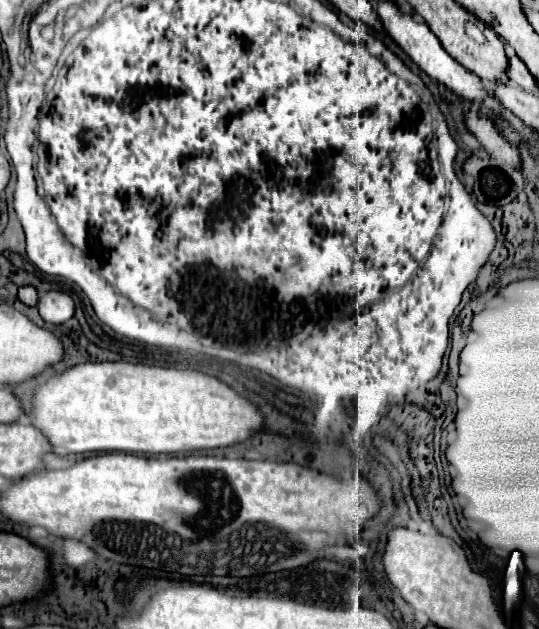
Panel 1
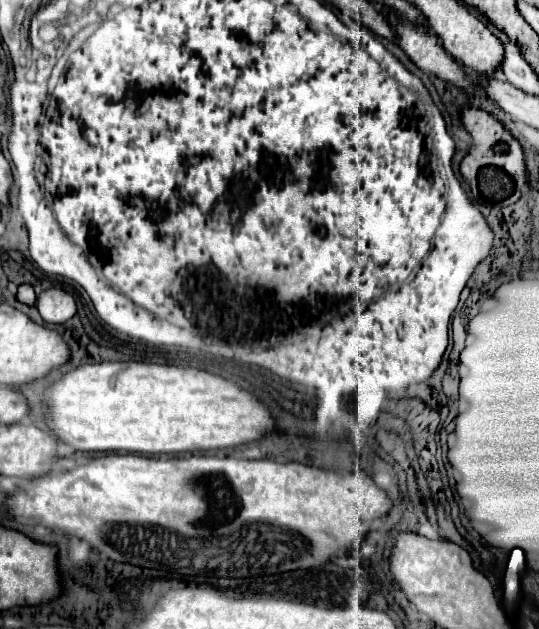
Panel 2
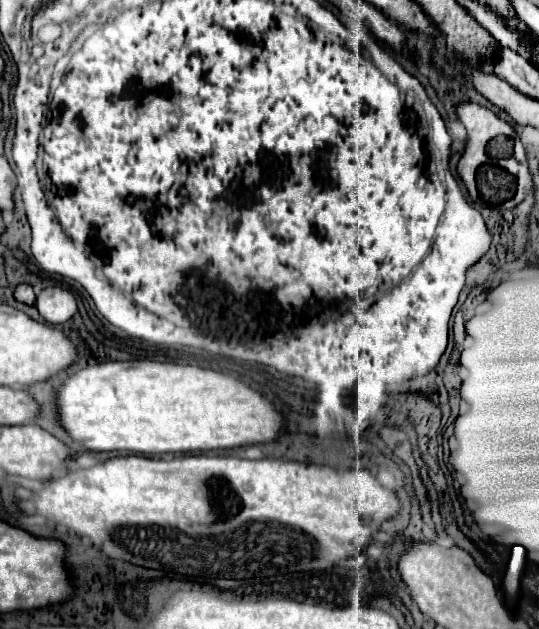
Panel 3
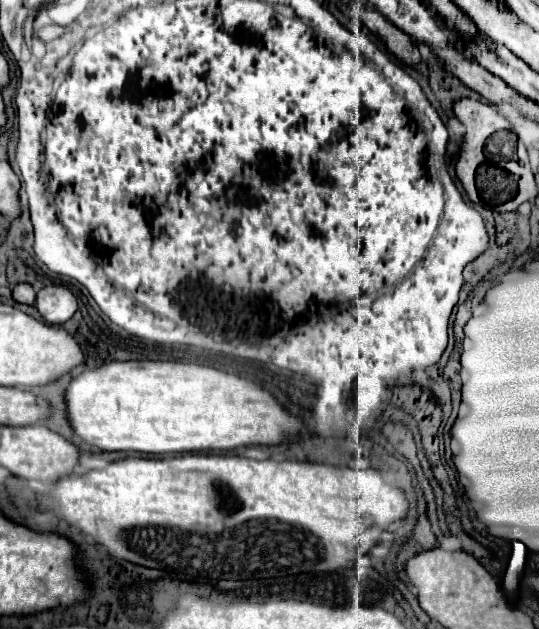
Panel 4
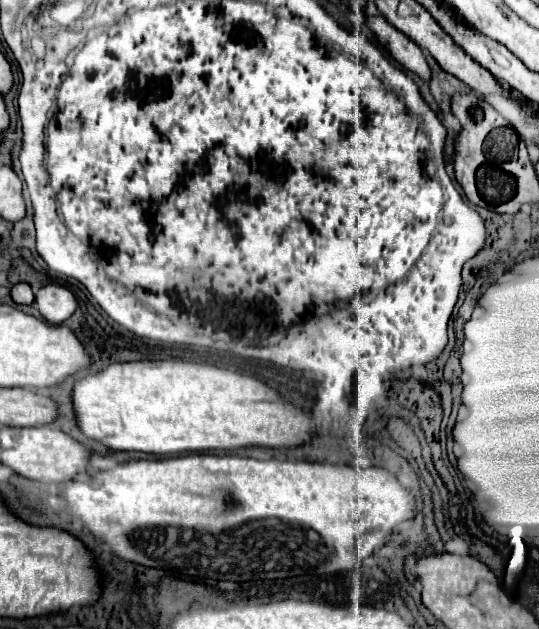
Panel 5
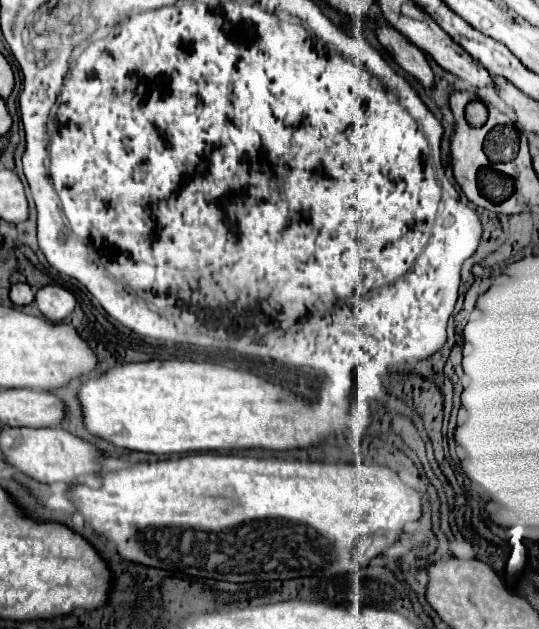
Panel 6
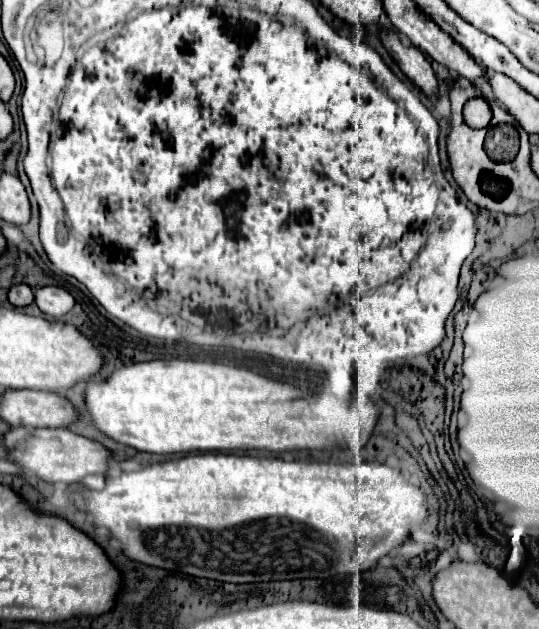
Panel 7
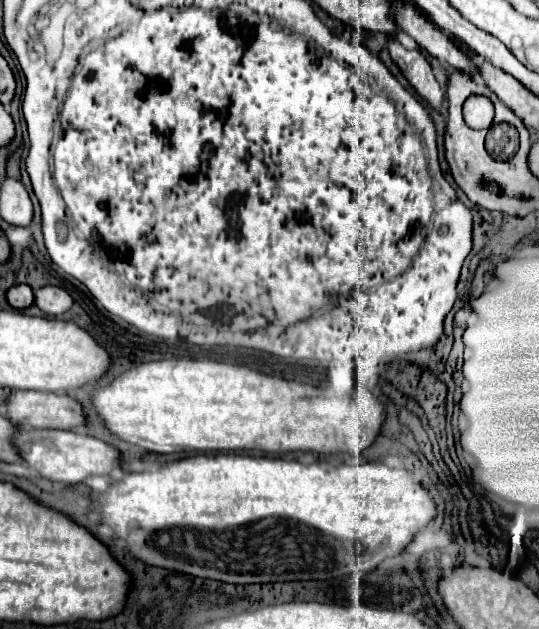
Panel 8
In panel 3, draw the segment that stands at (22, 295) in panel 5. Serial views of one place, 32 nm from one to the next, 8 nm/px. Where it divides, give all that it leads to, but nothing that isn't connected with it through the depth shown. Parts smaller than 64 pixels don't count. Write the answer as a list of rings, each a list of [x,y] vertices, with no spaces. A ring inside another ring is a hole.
[[[18,284],[16,286],[16,290],[14,290],[14,298],[18,300],[18,302],[24,302],[24,304],[34,304],[34,300],[36,300],[36,296],[34,296],[34,290],[32,290],[32,286],[30,284]]]

